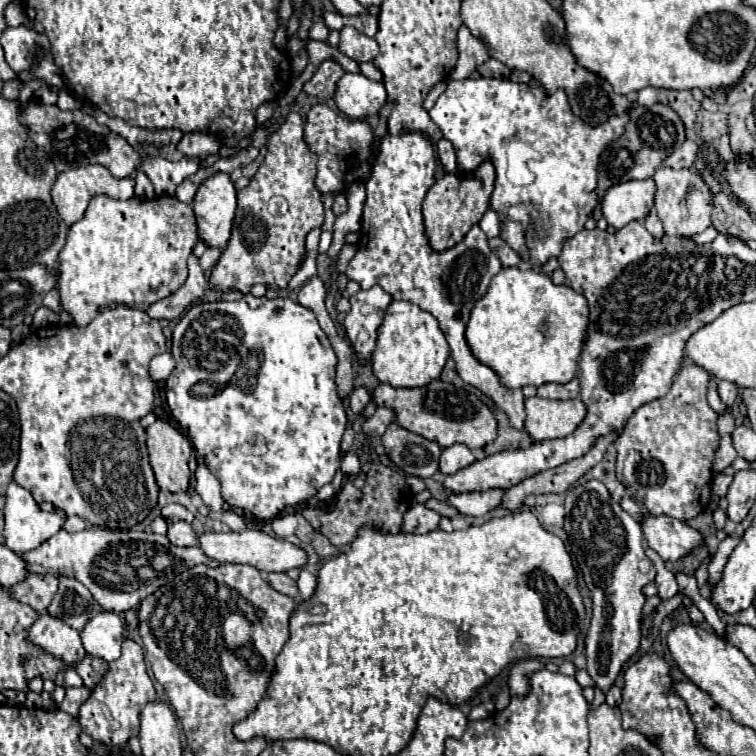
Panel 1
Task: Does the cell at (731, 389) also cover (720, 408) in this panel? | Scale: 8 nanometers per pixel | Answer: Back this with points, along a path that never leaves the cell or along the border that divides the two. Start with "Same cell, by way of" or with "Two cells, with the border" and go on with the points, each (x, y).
Two cells, with the border (716, 381), (717, 392), (719, 393), (721, 400), (730, 408)

